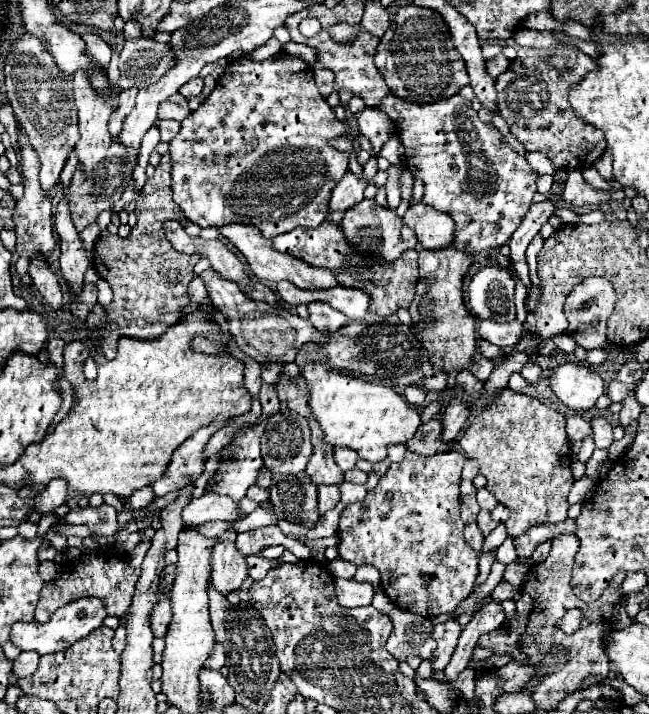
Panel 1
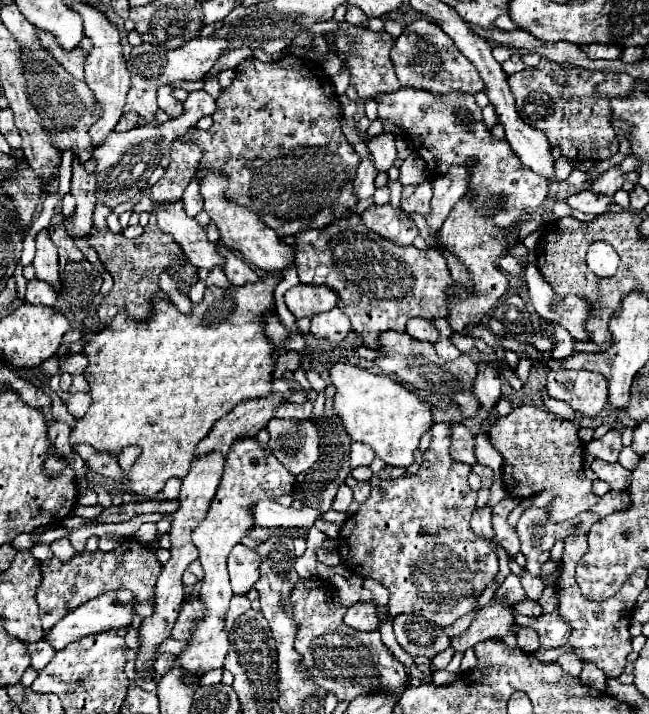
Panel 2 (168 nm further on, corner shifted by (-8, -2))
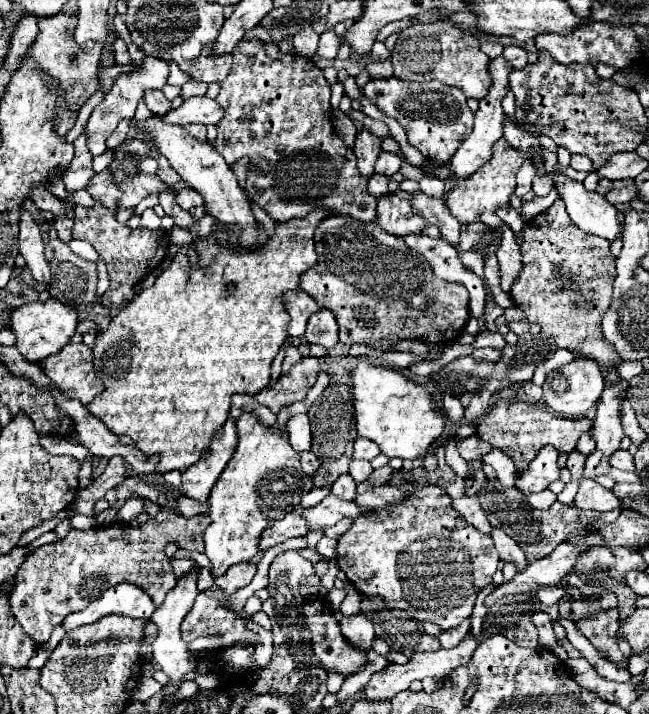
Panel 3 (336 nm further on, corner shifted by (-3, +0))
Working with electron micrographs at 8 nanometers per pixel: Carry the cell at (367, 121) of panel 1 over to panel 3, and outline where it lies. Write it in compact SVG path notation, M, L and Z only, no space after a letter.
M381 152L375 164L375 172L377 174L385 174L385 176L393 176L401 166L401 158L393 152Z

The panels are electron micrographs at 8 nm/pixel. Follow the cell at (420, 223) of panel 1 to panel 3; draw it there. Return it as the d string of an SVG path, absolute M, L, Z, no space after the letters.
M499 56L495 60L491 60L491 76L493 76L493 86L491 90L487 92L485 98L479 100L479 110L475 112L475 124L473 124L473 132L463 140L463 144L459 146L459 150L453 154L453 158L449 160L449 170L453 172L451 178L445 178L445 196L451 192L451 188L455 188L455 184L459 184L461 180L467 180L467 176L471 176L477 168L481 168L489 158L491 158L491 146L495 144L495 140L499 140L503 136L503 108L501 108L501 100L509 88L509 82L507 82L507 76L509 72L513 70L509 66L509 62Z

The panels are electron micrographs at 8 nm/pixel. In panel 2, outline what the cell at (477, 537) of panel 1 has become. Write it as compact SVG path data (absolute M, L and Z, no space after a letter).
M486 504L484 508L480 508L480 510L474 510L472 520L470 520L470 526L472 526L472 530L474 530L474 534L476 534L476 536L482 536L482 538L494 540L492 510L490 510L490 506L488 506L488 504Z

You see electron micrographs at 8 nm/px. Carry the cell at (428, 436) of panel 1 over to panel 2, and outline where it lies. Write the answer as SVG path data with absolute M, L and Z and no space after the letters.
M452 424L452 446L450 446L452 458L456 462L464 464L476 464L476 454L474 454L474 434L464 426L464 424Z

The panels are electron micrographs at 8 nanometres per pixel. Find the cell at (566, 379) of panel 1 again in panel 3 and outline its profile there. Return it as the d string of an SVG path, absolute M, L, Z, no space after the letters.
M573 360L547 374L547 380L543 384L545 392L543 400L553 412L557 412L563 418L581 418L599 400L603 388L605 388L605 376L599 364L595 364L595 360Z

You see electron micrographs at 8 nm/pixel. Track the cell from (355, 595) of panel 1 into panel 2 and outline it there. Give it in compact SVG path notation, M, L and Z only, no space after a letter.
M372 602L368 604L354 604L352 608L348 608L346 616L344 616L344 624L360 630L360 632L372 632L378 630L378 620L376 620L376 606Z

